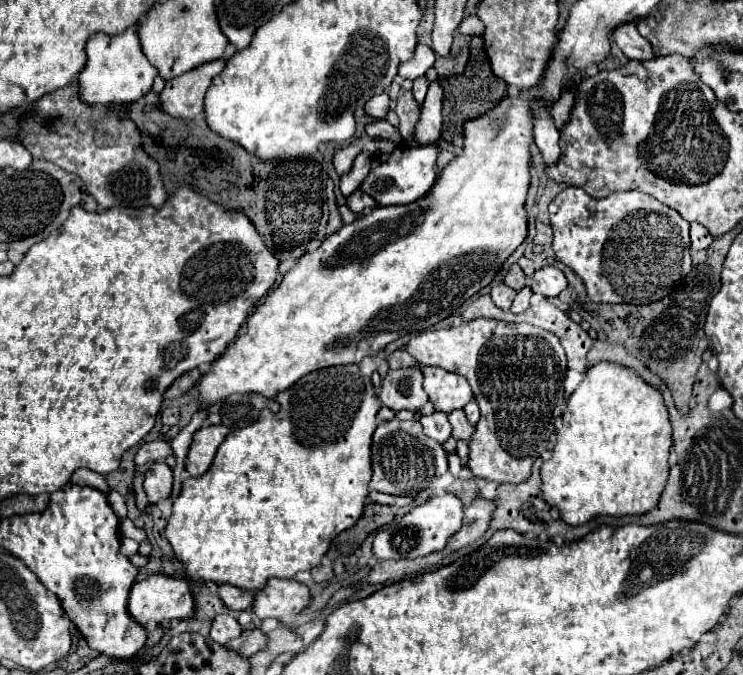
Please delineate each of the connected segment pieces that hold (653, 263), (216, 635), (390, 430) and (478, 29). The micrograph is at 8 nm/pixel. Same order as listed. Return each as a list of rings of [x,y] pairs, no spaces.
[[[567,187],[551,201],[549,213],[557,259],[583,279],[595,303],[653,303],[691,271],[689,223],[651,195],[625,191],[593,199],[581,187]]]
[[[217,615],[217,617],[213,619],[213,625],[211,625],[211,637],[213,637],[215,641],[219,641],[221,645],[225,645],[227,641],[239,637],[241,631],[243,631],[241,625],[239,625],[237,619],[231,617],[231,615]]]
[[[417,419],[413,421],[385,421],[373,433],[373,477],[371,489],[389,495],[419,495],[425,491],[437,477],[447,471],[447,453],[443,447],[423,433],[423,427]]]
[[[473,15],[473,17],[465,17],[459,25],[459,33],[461,35],[483,35],[483,23]]]

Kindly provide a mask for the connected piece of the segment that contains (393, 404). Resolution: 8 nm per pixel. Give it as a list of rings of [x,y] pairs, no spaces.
[[[419,367],[389,371],[383,379],[379,399],[395,413],[403,409],[417,413],[429,401],[427,393],[423,391],[423,373]]]

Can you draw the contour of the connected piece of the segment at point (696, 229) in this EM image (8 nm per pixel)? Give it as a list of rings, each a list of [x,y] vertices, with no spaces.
[[[690,223],[690,239],[690,249],[692,251],[705,249],[705,247],[709,247],[711,241],[713,241],[713,237],[709,235],[709,231],[707,231],[703,225],[699,225],[699,223]]]

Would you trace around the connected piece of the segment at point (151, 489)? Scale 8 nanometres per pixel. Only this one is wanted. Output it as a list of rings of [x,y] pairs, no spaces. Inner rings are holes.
[[[153,463],[149,471],[145,473],[143,489],[147,493],[149,503],[157,503],[159,499],[165,499],[171,495],[173,489],[173,471],[167,463]]]

